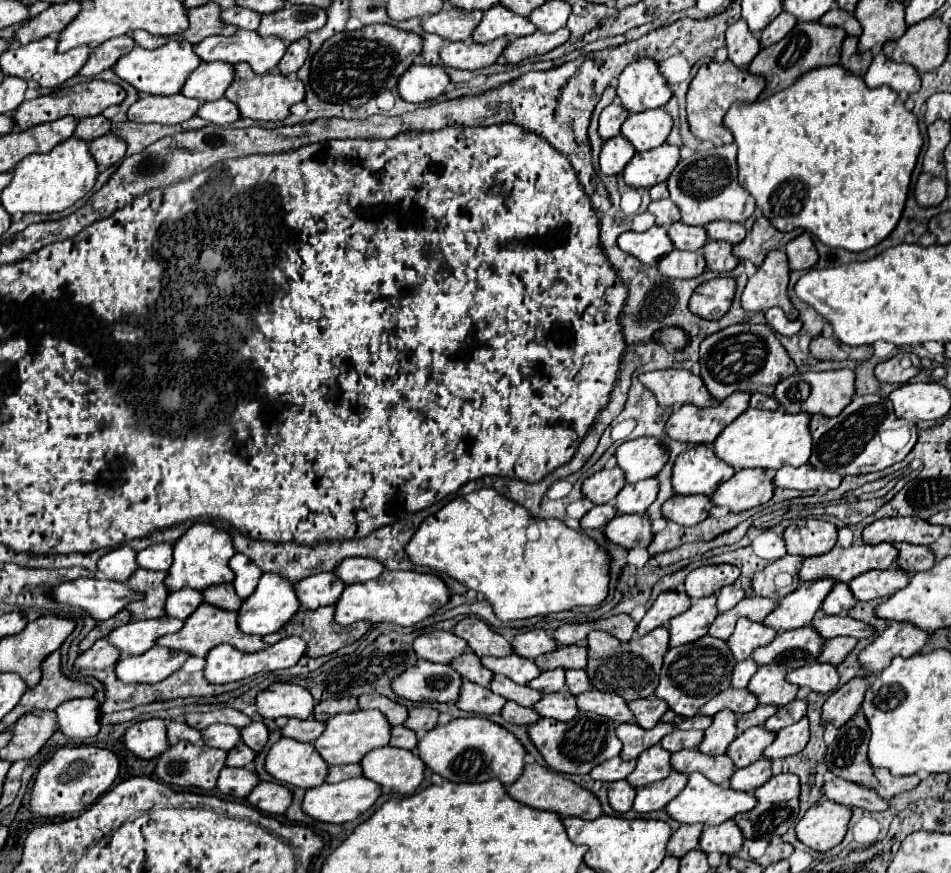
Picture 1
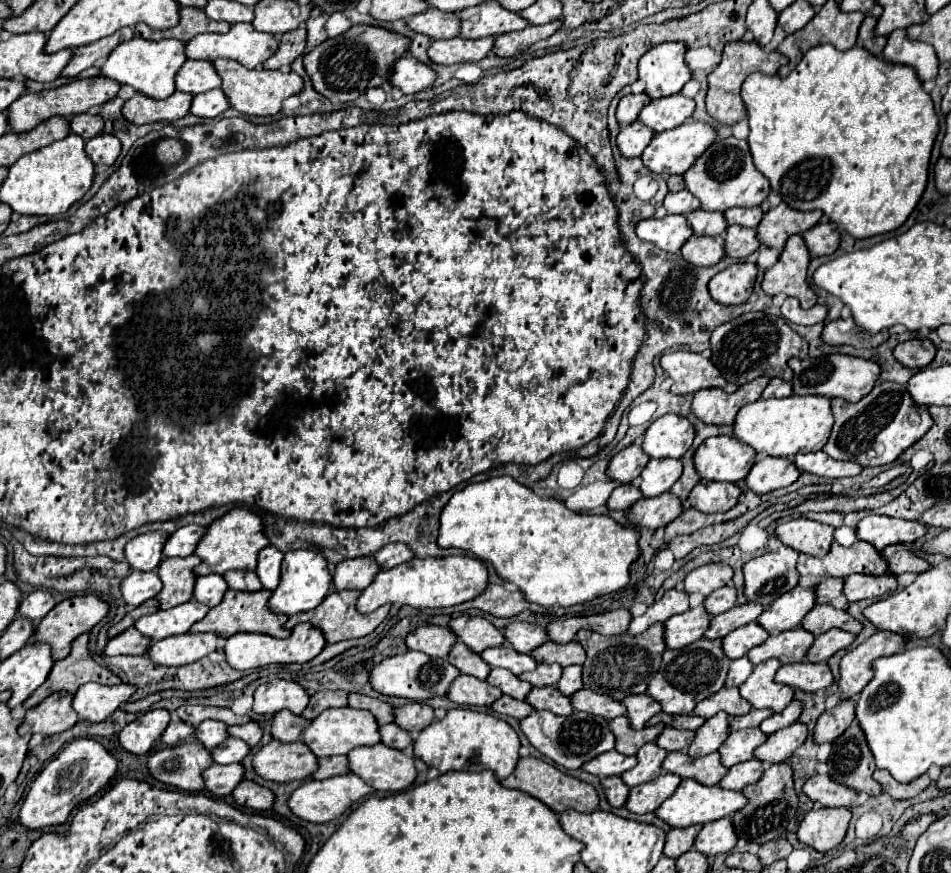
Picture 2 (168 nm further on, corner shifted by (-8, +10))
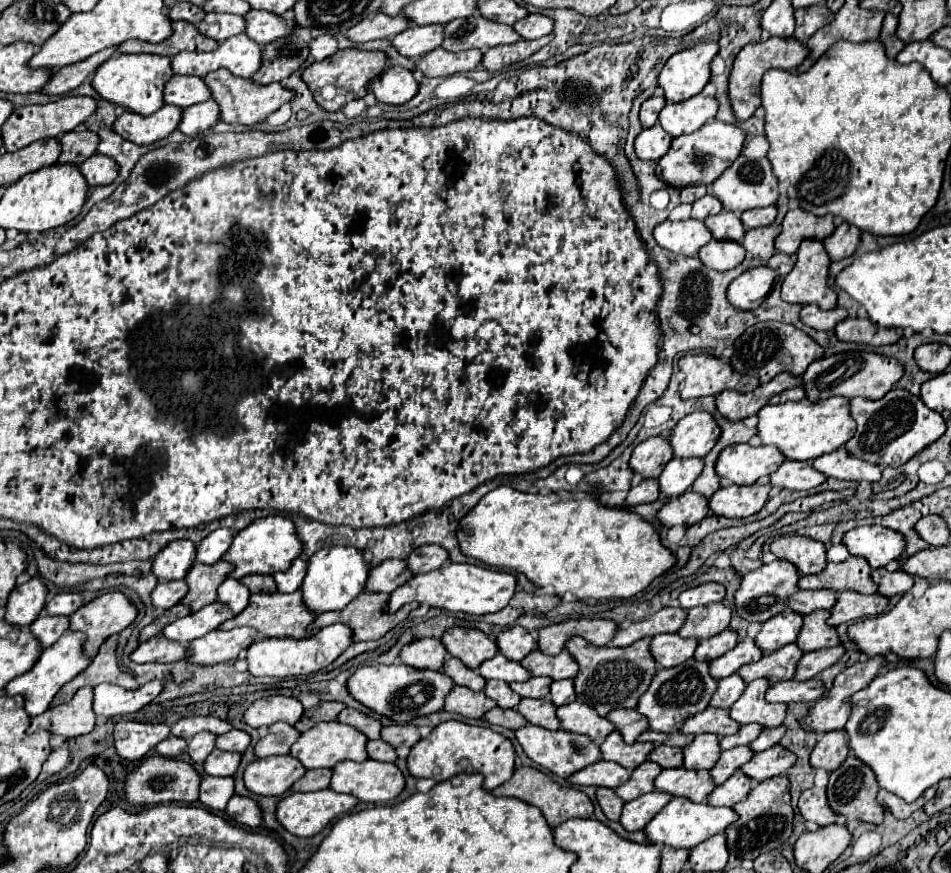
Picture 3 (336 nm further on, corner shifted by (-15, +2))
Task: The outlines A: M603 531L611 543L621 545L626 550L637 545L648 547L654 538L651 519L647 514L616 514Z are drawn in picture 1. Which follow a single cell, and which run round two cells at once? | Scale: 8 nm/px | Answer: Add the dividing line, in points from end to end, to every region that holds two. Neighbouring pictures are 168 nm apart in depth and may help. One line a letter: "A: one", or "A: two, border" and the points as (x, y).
A: one

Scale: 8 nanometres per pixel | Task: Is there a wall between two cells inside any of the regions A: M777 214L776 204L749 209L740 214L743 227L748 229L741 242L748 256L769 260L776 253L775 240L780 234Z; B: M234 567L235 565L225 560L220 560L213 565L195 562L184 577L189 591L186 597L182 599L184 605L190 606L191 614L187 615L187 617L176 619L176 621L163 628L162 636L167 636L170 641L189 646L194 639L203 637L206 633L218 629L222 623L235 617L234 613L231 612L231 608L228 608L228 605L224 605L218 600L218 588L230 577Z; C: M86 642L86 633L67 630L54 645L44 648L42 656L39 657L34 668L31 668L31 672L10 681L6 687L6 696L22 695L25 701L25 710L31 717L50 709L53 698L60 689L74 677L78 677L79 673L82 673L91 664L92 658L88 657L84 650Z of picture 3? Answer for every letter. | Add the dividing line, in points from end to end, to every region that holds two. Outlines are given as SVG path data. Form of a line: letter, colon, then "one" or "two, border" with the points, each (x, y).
A: two, border (775, 223), (761, 226), (748, 230)
B: two, border (218, 600), (214, 600), (199, 610), (191, 612)
C: one

